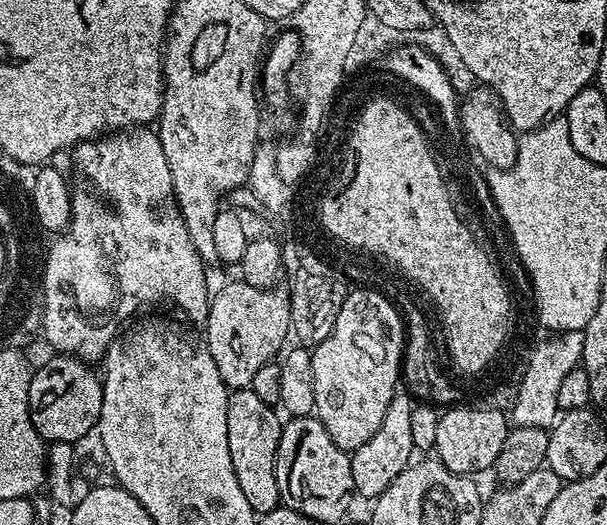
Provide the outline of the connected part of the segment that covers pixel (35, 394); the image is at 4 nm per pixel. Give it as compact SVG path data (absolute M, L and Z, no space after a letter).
M52 355L52 358L45 363L41 369L37 368L32 377L35 385L32 389L32 412L30 413L30 423L34 423L34 431L46 443L54 441L70 441L79 443L88 432L95 430L100 423L100 412L102 411L102 391L104 386L91 364L80 360L79 357L69 357L67 355Z

